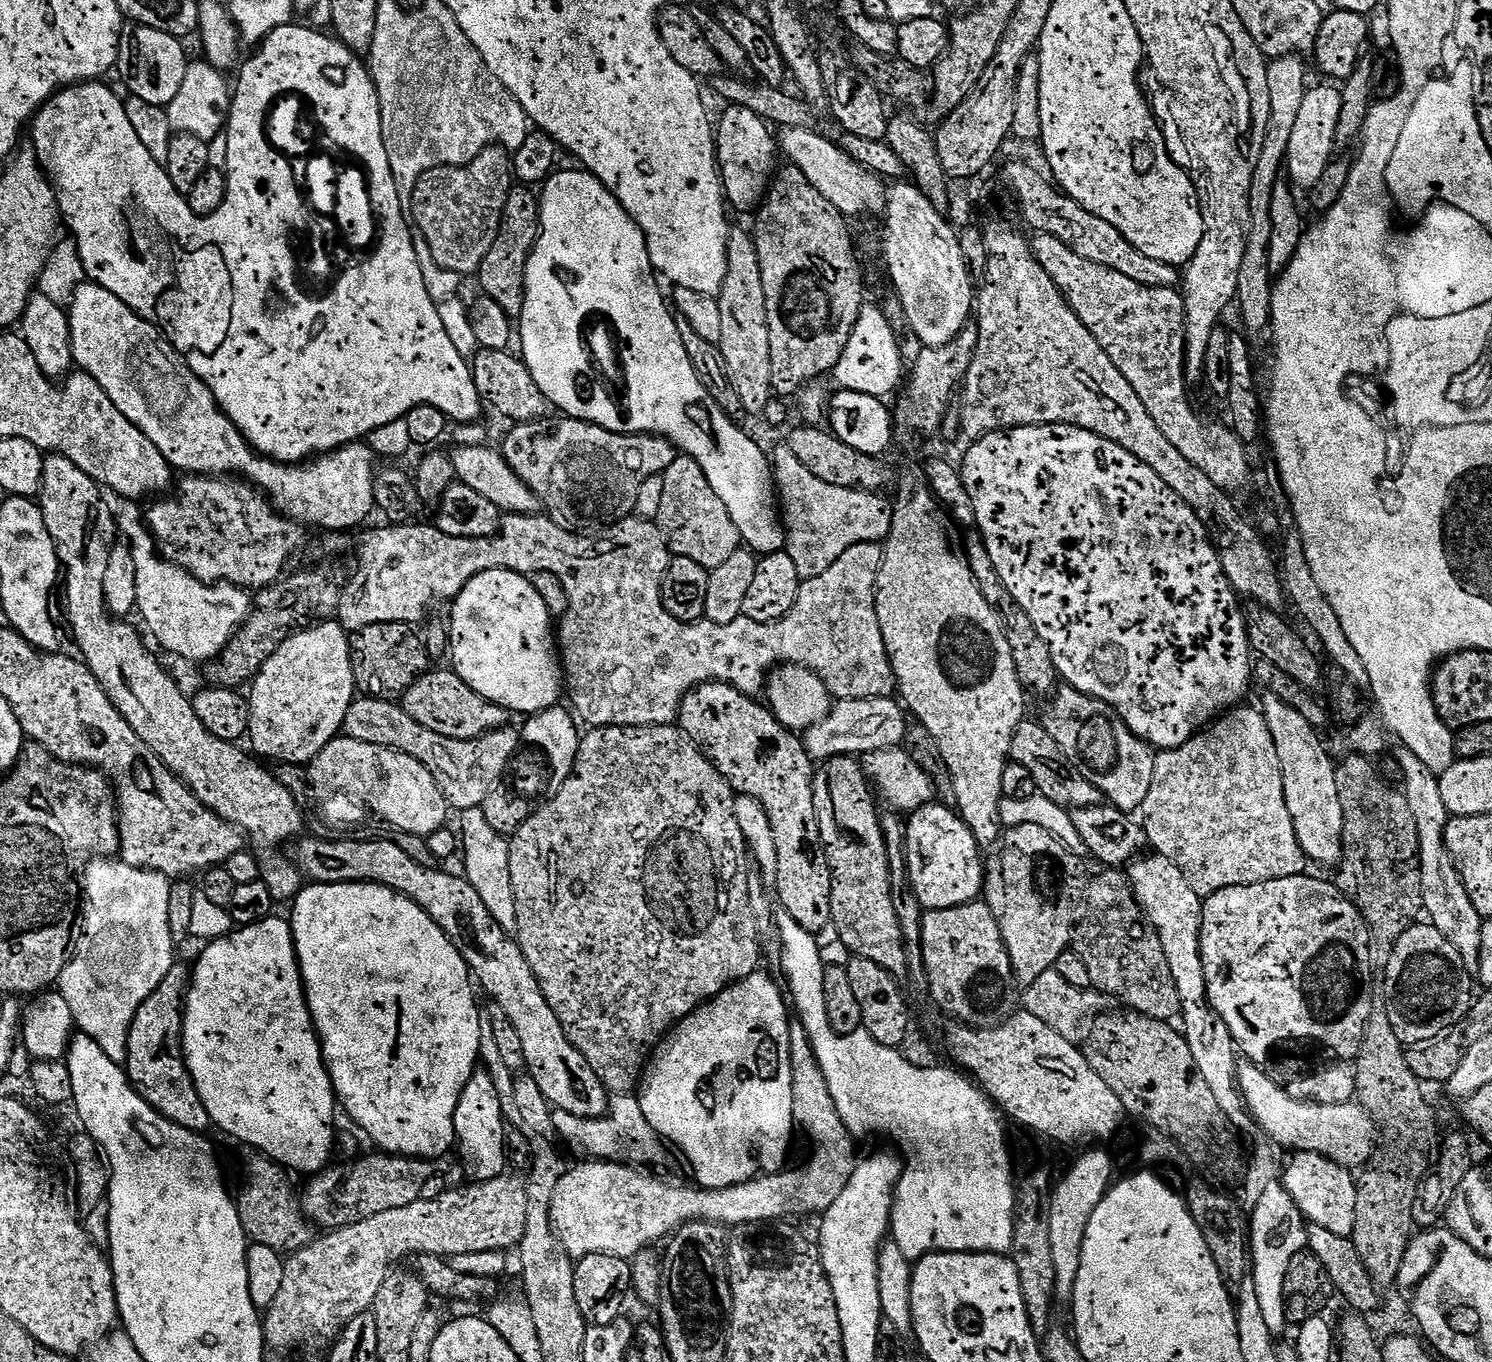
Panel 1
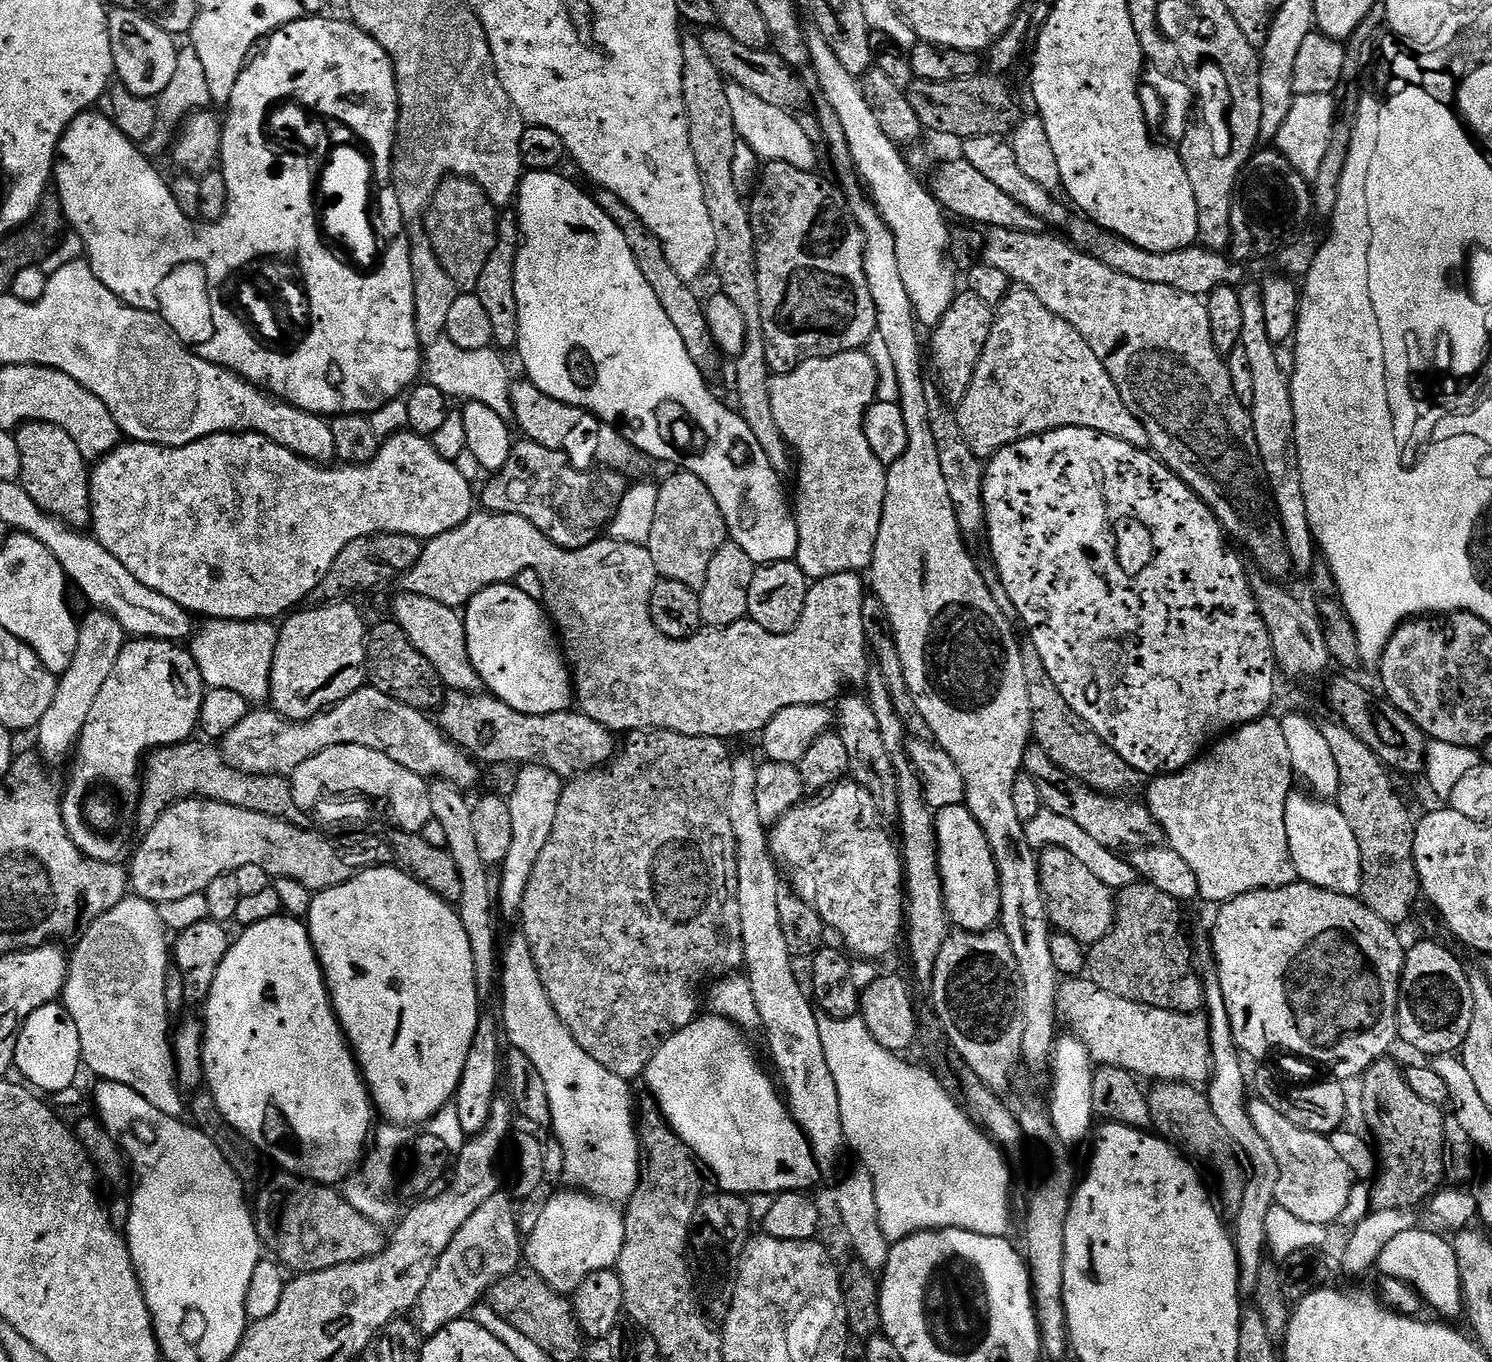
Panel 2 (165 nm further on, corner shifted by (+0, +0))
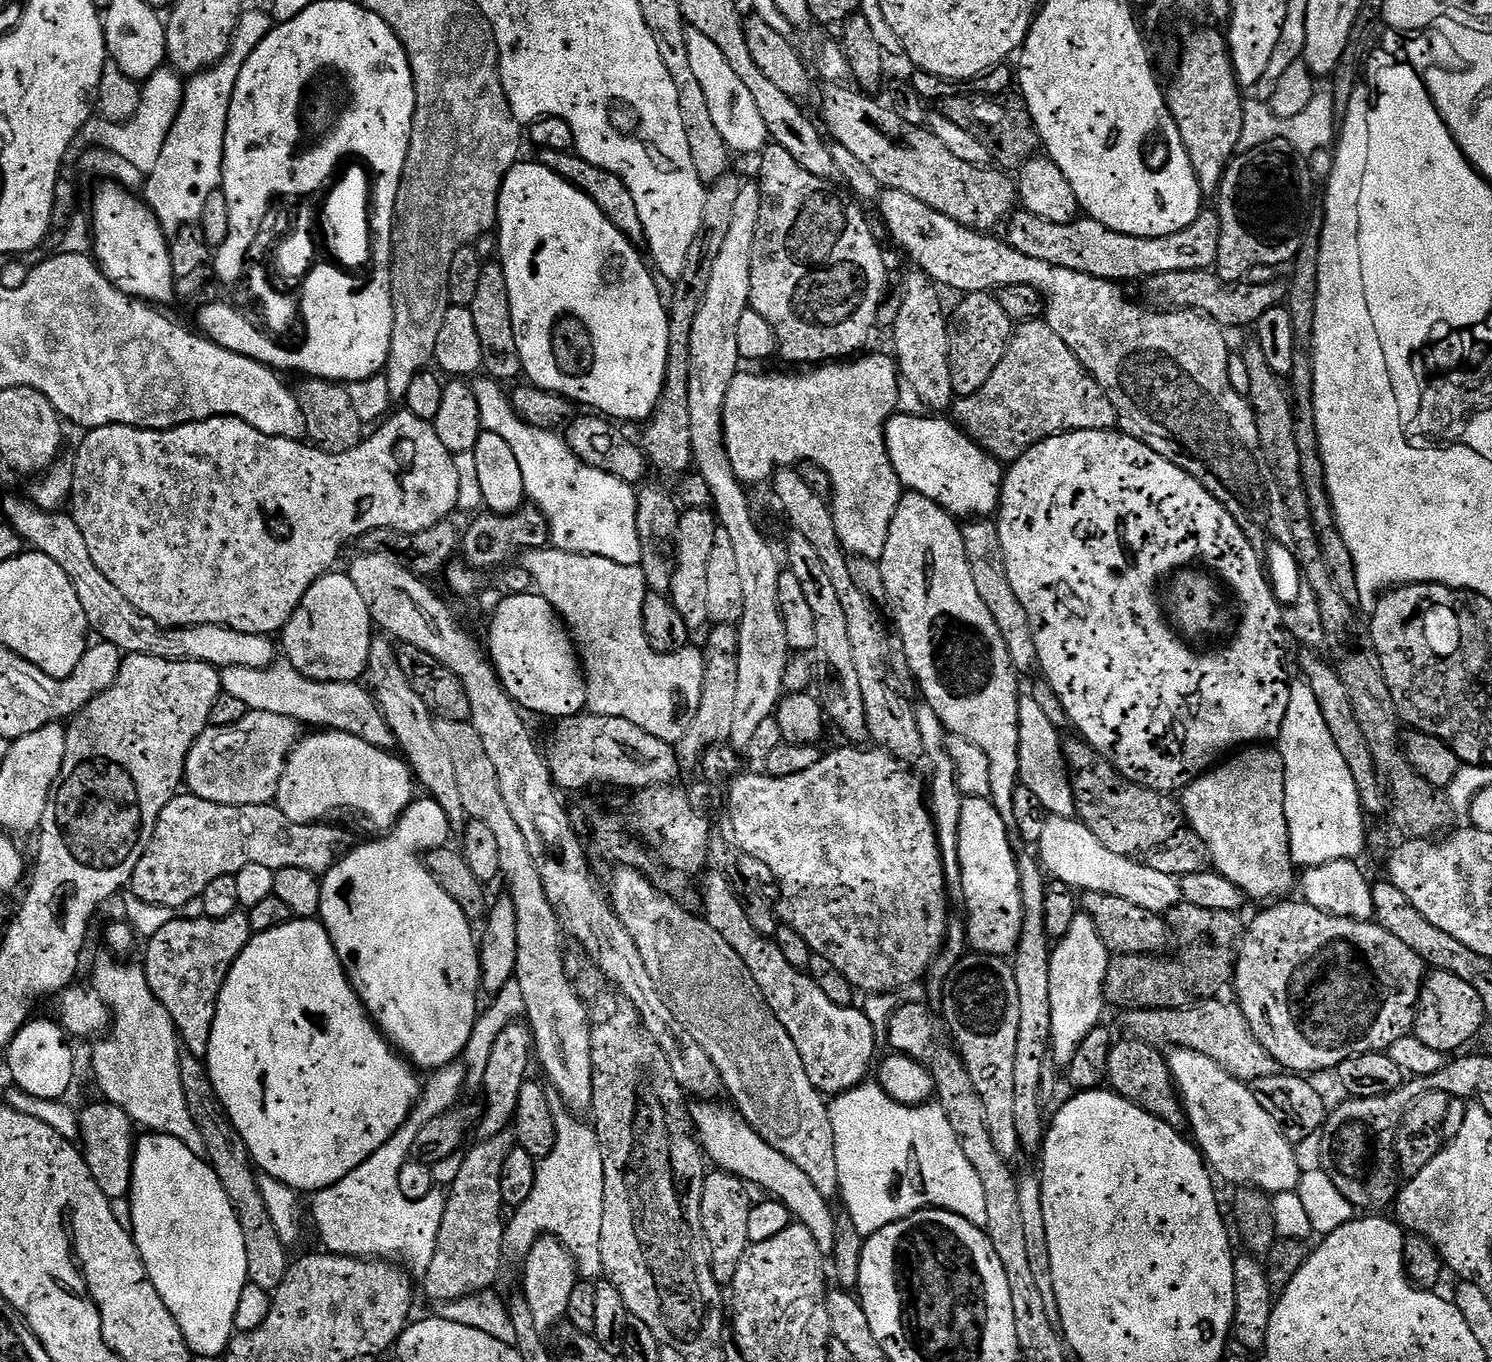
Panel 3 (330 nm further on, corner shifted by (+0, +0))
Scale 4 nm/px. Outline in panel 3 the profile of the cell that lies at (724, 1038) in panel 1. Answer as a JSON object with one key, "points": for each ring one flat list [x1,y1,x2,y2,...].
{"points":[[700,1102,700,1105,693,1107,691,1109,692,1114,692,1123,695,1124,696,1130,698,1133,698,1139,706,1153,707,1159,709,1161,712,1160,717,1169,722,1172,729,1172,730,1174,734,1174,735,1176,741,1176,745,1182,749,1185,755,1186,755,1184,761,1184,762,1187,765,1188,767,1195,769,1197,781,1200,786,1207,792,1212,793,1217,798,1221,802,1226,806,1226,806,1230,810,1230,810,1234,814,1234,814,1242,818,1242,818,1246,823,1250,826,1254,831,1254,834,1250,834,1230,836,1229,836,1212,834,1211,833,1205,826,1198,822,1198,822,1194,818,1194,818,1189,815,1188,814,1182,810,1182,810,1178,806,1178,806,1173,802,1170,798,1170,798,1166,794,1166,794,1162,790,1162,790,1158,786,1158,786,1154,778,1154,778,1150,774,1150,773,1148,764,1149,765,1143,764,1140,759,1136,759,1134,753,1130,748,1123,745,1122,744,1117,740,1115,739,1112,736,1111,735,1107,727,1106,728,1108,723,1108,722,1105,716,1104,720,1102]]}

